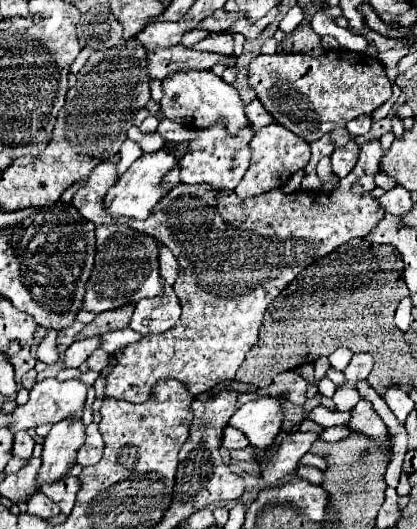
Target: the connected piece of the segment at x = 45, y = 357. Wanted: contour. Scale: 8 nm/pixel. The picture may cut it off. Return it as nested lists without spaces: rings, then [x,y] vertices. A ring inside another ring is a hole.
[[[47,332],[45,340],[37,348],[37,360],[41,360],[43,364],[55,364],[59,360],[59,352],[55,348],[55,338],[57,338],[57,332]]]

